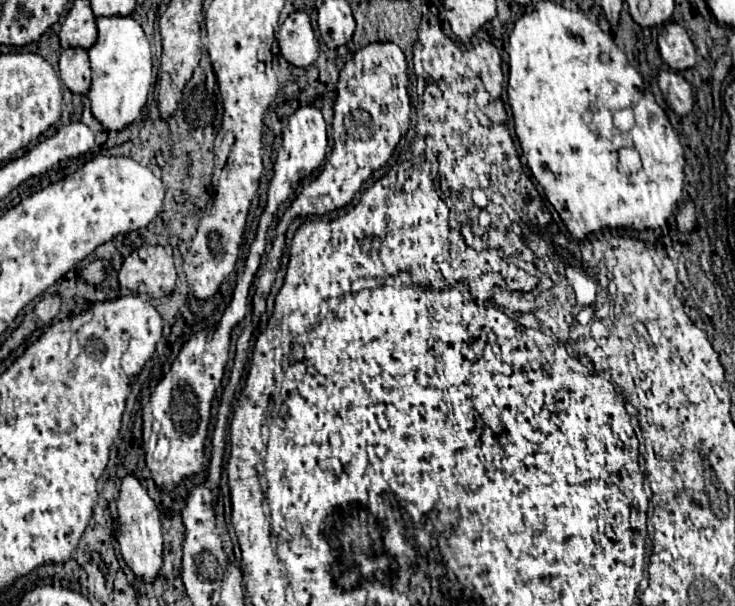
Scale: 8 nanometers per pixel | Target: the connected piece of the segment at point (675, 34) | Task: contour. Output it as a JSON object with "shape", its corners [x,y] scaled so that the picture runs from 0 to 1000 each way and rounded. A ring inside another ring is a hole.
{"shape":[[[907,36],[897,56],[897,89],[907,109],[918,119],[929,119],[946,109],[946,73],[929,43]]]}

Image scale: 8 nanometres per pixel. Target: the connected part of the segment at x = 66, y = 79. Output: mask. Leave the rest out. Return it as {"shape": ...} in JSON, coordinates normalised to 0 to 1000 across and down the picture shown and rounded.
{"shape":[[[91,79],[80,96],[80,119],[86,139],[102,155],[118,155],[124,142],[124,116],[116,79]]]}

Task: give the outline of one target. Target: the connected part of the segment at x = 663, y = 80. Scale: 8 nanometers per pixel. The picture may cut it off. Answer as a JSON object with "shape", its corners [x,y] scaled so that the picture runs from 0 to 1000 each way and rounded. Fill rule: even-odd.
{"shape":[[[897,116],[894,122],[894,139],[899,145],[899,155],[905,158],[905,168],[918,188],[937,188],[943,178],[943,149],[940,139],[929,129],[921,125],[913,116]]]}

